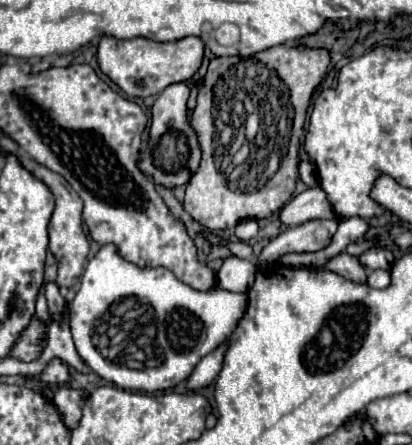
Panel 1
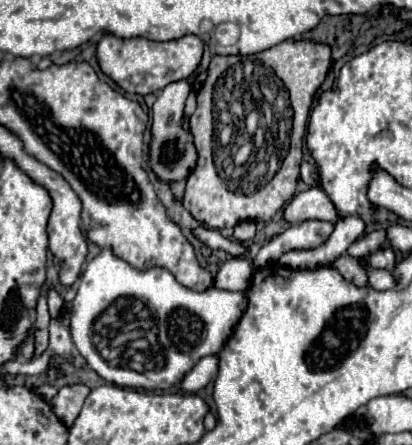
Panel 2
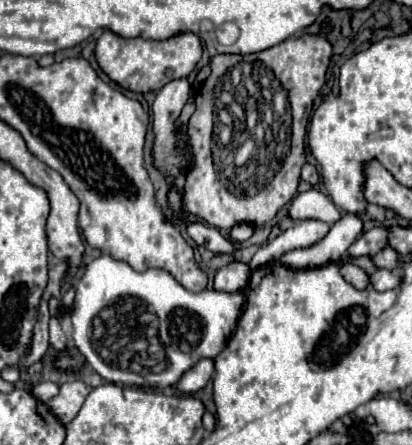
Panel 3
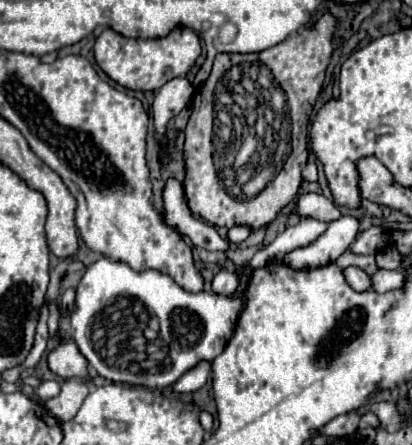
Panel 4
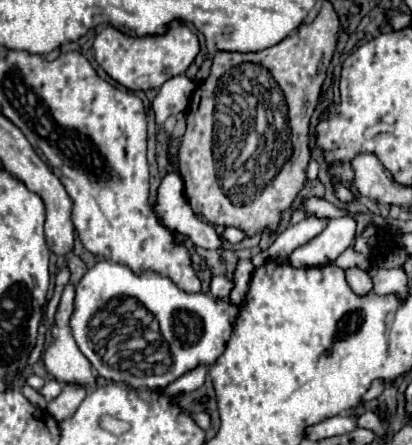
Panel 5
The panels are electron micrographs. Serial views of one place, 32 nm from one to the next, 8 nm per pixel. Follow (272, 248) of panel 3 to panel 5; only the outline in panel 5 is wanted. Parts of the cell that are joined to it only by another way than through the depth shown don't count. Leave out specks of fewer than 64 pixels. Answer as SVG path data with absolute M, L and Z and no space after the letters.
M306 216L302 222L288 226L282 234L278 234L278 238L272 242L272 246L268 246L266 250L258 252L252 258L254 267L264 265L266 260L286 260L286 256L292 254L292 250L314 240L324 228L326 228L326 220L320 220L316 216Z

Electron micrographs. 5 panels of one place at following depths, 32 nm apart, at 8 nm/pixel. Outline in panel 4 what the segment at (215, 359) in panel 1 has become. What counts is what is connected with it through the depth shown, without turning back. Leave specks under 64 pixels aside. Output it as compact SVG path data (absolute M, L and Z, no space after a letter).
M202 360L200 364L196 364L196 368L188 370L188 372L172 386L172 390L174 390L174 392L196 392L196 390L200 390L200 388L206 384L206 380L208 380L210 374L212 374L212 364L206 362L206 360Z

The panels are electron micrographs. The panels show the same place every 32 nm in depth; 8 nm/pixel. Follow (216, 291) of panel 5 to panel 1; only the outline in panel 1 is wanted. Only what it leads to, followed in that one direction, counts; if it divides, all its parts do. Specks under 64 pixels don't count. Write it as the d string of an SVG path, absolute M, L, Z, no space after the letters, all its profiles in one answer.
M228 256L216 276L218 276L218 288L246 294L248 288L252 288L252 280L256 278L256 264L252 260Z

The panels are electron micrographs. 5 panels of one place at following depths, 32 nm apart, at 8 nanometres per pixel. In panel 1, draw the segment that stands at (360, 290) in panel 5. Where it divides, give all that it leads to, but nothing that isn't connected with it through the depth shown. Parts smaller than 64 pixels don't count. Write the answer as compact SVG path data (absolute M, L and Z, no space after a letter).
M346 252L330 258L324 266L330 272L336 272L338 276L344 276L344 278L348 278L352 282L366 282L366 270L360 266L356 256L350 256Z

